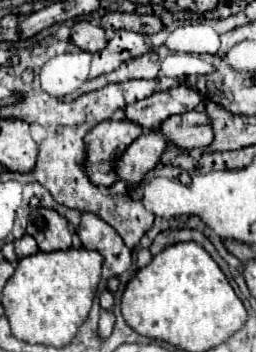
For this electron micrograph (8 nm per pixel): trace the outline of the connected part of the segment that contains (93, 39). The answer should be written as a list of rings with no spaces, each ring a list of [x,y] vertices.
[[[80,20],[72,26],[72,42],[88,52],[98,52],[106,48],[106,30],[98,24],[92,24],[88,20]]]

